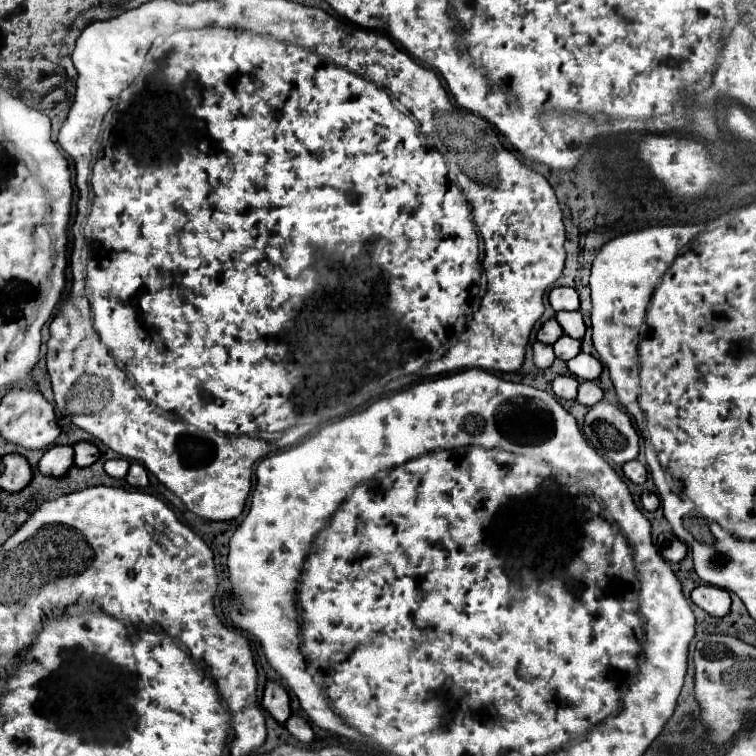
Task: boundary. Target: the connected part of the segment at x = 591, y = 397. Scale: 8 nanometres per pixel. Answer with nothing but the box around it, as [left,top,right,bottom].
[576,382,602,406]

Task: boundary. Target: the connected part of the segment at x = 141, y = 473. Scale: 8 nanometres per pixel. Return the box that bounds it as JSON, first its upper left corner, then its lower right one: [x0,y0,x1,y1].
[126,462,148,488]

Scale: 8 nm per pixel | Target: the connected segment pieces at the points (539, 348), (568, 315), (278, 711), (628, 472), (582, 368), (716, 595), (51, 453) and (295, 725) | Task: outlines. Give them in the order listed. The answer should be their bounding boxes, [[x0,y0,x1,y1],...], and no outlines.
[[532,342,554,368],[556,312,586,340],[262,680,290,726],[622,460,648,484],[566,352,602,380],[692,586,730,616],[38,446,74,478],[286,716,314,744]]

